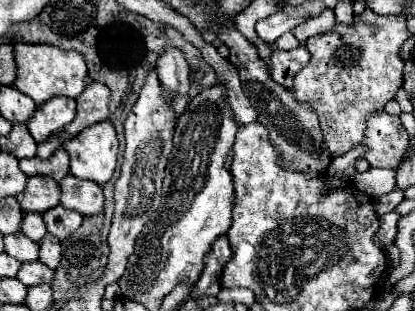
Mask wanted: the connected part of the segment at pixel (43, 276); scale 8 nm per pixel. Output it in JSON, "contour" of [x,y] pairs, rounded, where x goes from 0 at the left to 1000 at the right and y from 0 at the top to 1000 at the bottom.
{"contour":[[[99,839],[55,846],[51,871],[41,878],[41,897],[65,923],[80,923],[80,916],[94,916],[94,910],[123,910],[128,904],[128,865],[118,865]]]}

